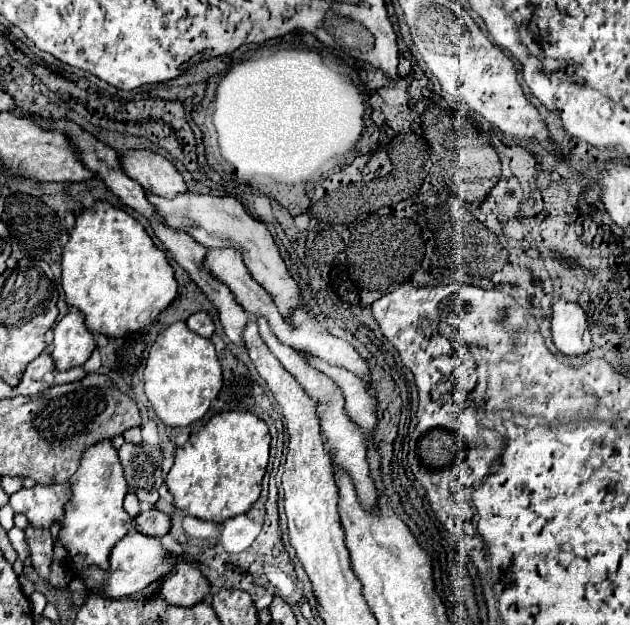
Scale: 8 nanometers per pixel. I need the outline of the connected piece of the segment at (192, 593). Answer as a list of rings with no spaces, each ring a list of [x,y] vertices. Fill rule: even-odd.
[[[177,558],[177,564],[171,574],[161,580],[157,596],[165,598],[169,604],[189,608],[199,600],[209,598],[209,582],[195,564],[185,564],[181,558]]]

